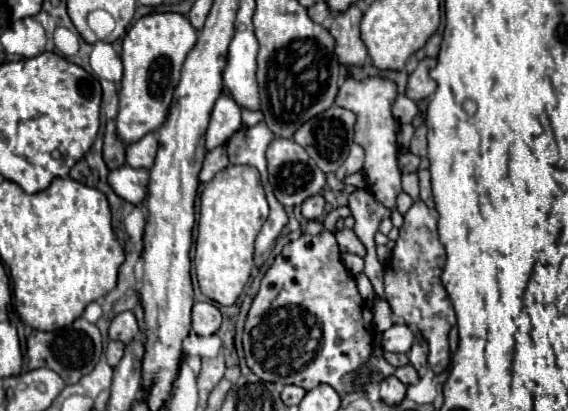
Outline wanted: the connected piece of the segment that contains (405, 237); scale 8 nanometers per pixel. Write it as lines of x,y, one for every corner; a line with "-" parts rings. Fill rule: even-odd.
422,200
414,202
414,206
404,214
400,238
392,250
390,264
384,270
384,296
396,316
402,316
408,326
416,326
422,332
428,342
428,364
434,374
440,374
450,364
448,332
456,324
456,316
440,280
444,268
444,246
438,240
436,222
438,212
428,208

